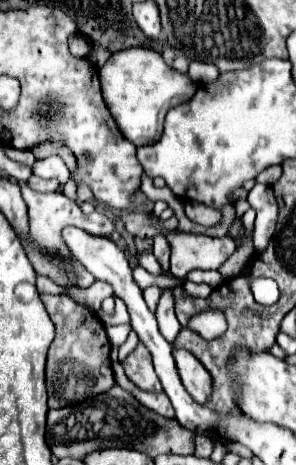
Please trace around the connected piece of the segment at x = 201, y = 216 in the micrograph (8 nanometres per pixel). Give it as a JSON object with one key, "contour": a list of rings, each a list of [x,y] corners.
{"contour":[[[190,200],[190,202],[184,204],[184,210],[186,210],[186,216],[192,222],[198,222],[202,226],[214,226],[214,224],[220,222],[220,212],[214,210],[214,208],[208,208],[206,204]]]}

